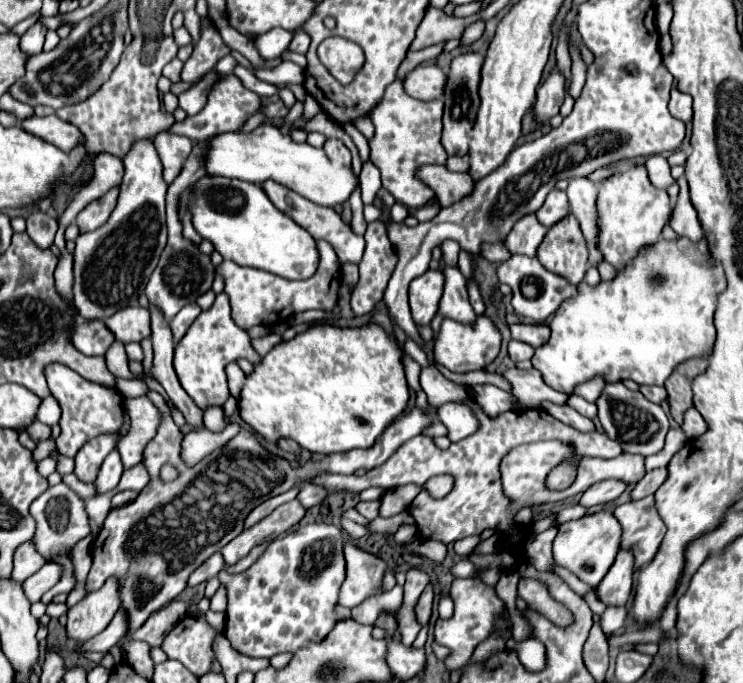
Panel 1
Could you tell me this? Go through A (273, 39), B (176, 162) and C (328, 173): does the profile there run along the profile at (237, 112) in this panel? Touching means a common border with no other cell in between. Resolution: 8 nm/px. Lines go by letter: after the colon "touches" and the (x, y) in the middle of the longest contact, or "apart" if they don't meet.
A: apart
B: touches (183, 135)
C: touches (222, 132)

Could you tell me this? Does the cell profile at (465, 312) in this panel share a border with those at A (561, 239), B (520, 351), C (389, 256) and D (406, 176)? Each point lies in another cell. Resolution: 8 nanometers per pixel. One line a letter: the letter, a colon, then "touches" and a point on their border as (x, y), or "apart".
A: apart
B: apart
C: apart
D: apart

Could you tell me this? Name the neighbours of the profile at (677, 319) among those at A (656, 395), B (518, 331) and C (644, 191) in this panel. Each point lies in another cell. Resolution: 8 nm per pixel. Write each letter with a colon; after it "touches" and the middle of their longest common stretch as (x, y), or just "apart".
A: touches (651, 384)
B: touches (548, 337)
C: touches (639, 254)

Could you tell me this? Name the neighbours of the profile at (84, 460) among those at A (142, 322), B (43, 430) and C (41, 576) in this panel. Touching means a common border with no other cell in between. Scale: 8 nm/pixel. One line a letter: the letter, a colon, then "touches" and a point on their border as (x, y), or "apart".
A: apart
B: apart
C: apart

